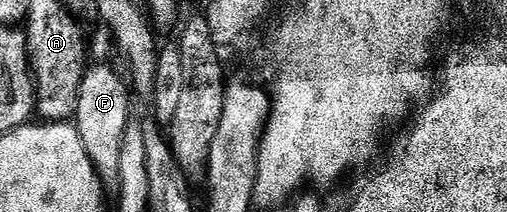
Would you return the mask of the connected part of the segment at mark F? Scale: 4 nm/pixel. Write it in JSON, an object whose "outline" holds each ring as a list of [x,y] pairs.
{"outline":[[[97,63],[94,67],[92,64],[83,77],[83,85],[79,85],[79,109],[75,116],[75,126],[83,141],[83,149],[87,149],[87,157],[91,157],[91,165],[95,165],[95,173],[100,177],[102,184],[110,189],[116,189],[119,185],[123,137],[131,125],[131,87],[126,76],[122,72],[121,75],[105,63]]]}

